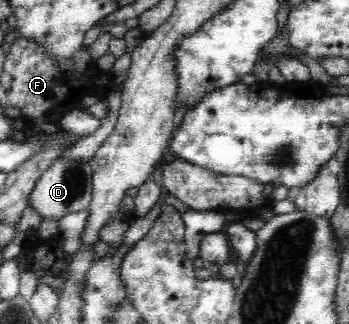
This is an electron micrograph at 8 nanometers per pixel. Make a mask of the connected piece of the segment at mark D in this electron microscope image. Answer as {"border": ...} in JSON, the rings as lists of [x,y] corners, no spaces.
{"border":[[[56,159],[36,180],[28,198],[28,206],[39,214],[41,222],[44,219],[51,219],[58,223],[66,214],[82,212],[87,208],[90,196],[92,196],[91,186],[90,162]]]}

